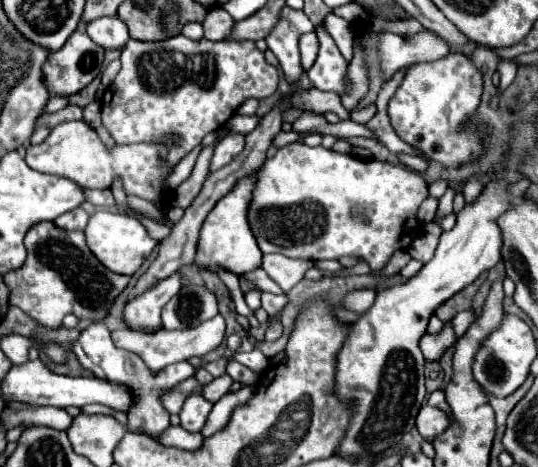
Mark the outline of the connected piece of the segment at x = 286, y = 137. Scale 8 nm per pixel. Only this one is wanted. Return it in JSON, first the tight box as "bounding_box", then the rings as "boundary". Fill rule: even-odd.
{"bounding_box":[272,131,300,148],"boundary":[[[280,131],[274,138],[272,145],[277,148],[281,148],[296,141],[300,141],[300,135],[298,133],[293,131],[290,132]]]}

